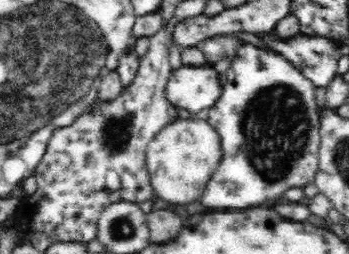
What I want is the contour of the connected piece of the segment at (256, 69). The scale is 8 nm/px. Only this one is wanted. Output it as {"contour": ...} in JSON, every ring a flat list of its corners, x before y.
{"contour":[[241,43,236,50,235,58,231,61,230,68,225,73,225,85,222,85,222,92,216,104,205,111,208,123,217,130,223,141,223,159,219,163,219,169,213,173,211,181,207,183,207,189,201,198,201,203,209,209,243,209,243,207,255,207,265,203,274,203,274,200,284,195,291,187,303,187,315,179,318,172,318,149,320,146,320,108,316,102,317,88,313,82,307,81,306,77,291,62,281,55,271,52,265,48,255,47,250,43]]}

